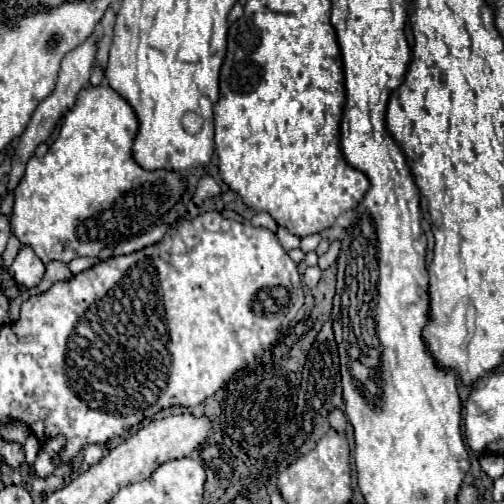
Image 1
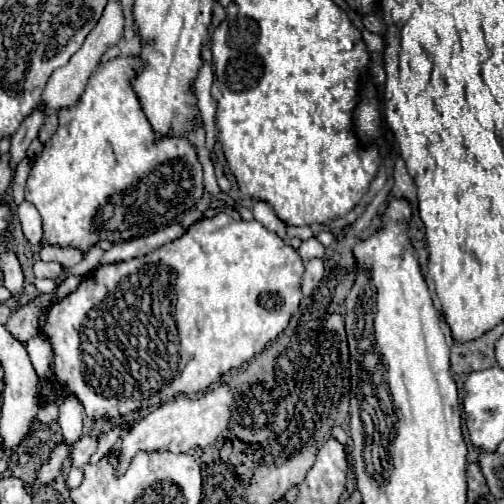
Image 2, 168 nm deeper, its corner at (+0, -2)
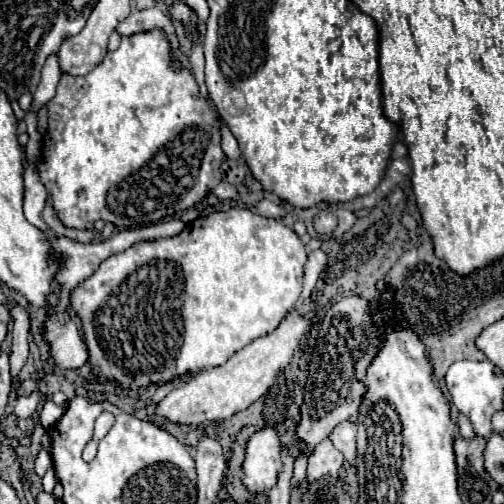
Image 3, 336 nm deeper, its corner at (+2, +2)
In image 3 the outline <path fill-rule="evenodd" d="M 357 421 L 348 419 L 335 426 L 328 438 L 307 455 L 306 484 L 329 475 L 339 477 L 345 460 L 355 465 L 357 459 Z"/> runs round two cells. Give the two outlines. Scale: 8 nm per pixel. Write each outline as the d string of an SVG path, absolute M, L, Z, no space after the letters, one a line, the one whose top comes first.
M348 419L335 426L328 438L337 450L341 450L344 459L355 465L357 459L357 421Z
M329 438L316 445L307 455L307 479L306 484L320 480L329 475L339 477L342 472L345 459L341 450L337 450Z

